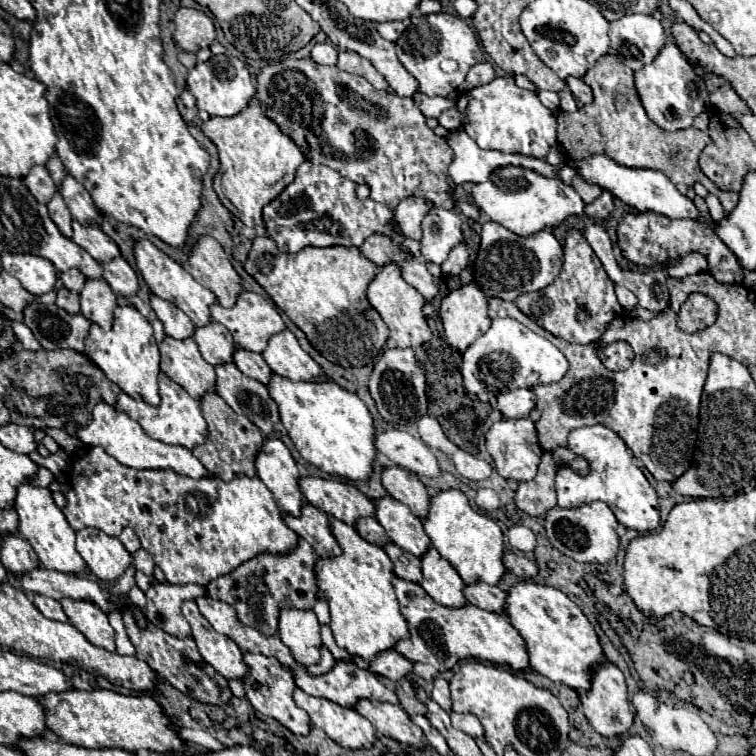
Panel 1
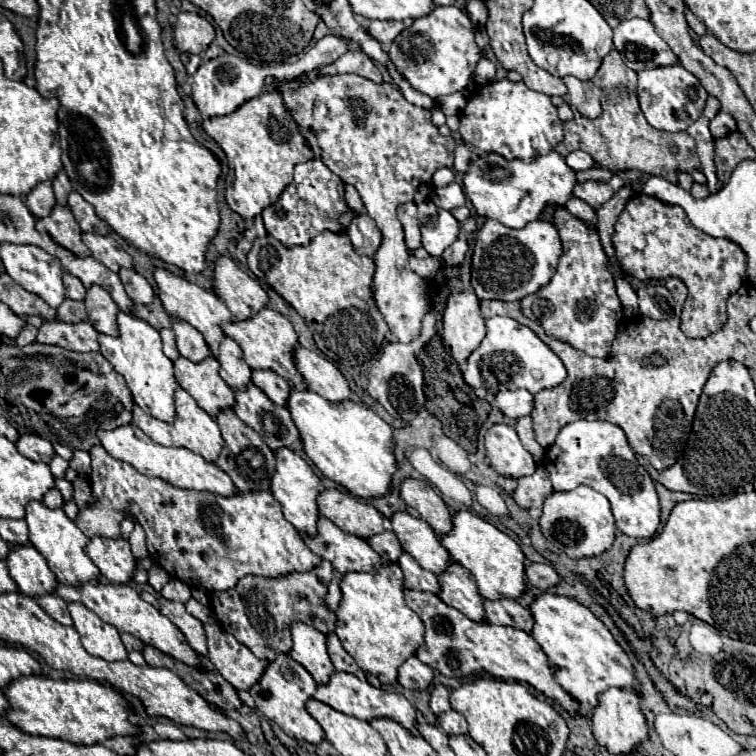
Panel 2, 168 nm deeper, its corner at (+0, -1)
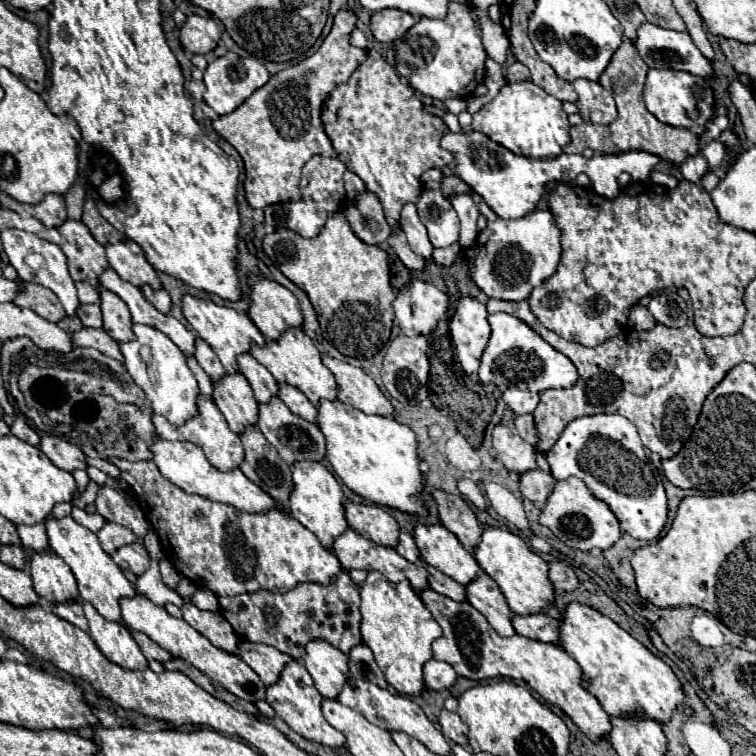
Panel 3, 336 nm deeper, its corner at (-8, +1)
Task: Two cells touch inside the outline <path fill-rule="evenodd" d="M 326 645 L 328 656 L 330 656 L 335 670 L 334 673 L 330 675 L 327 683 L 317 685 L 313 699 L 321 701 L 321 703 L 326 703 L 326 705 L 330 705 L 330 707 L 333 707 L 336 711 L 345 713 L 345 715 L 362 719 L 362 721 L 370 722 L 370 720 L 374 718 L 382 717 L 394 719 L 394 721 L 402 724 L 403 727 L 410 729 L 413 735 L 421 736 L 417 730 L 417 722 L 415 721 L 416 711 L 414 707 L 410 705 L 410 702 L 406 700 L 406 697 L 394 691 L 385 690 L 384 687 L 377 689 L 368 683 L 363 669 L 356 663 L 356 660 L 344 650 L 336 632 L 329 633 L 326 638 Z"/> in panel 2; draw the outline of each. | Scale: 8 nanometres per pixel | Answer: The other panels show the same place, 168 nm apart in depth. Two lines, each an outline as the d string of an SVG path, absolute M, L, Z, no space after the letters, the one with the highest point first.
M336 632L329 633L326 638L326 645L328 656L330 656L335 670L356 675L360 680L366 680L363 669L356 663L356 660L344 650Z
M334 670L327 683L317 685L313 699L326 703L326 705L330 705L330 707L333 707L336 711L345 713L345 715L362 719L362 721L370 722L374 718L382 717L394 719L394 721L402 724L403 727L410 729L413 735L421 736L417 730L417 722L415 721L416 711L410 705L410 702L406 700L406 697L394 691L385 690L384 687L377 689L368 683L367 680L358 679L356 675Z

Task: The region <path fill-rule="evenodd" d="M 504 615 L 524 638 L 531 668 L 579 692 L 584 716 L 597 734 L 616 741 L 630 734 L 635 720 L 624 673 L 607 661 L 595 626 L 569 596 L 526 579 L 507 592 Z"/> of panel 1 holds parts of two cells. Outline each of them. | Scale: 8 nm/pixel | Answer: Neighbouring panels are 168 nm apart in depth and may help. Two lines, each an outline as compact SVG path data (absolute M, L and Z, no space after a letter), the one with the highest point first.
M526 579L507 592L504 615L524 638L532 669L576 692L590 690L595 666L607 662L607 658L595 626L569 596L557 588Z
M610 661L595 666L593 670L590 690L579 693L579 698L584 711L584 716L592 729L604 739L622 740L624 736L630 734L632 723L634 723L634 712L629 704L628 686L626 686L624 673Z

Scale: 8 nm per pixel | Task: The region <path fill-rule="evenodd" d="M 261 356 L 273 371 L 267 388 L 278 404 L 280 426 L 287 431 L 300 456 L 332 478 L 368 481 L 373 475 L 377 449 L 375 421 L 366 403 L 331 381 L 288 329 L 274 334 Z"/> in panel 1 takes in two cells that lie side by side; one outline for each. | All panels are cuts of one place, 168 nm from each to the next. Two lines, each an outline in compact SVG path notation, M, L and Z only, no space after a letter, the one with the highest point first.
M288 329L278 331L261 355L273 371L294 382L328 382L331 379L298 344L294 334Z
M273 374L267 386L270 397L278 404L280 426L287 431L288 437L298 453L310 465L319 468L332 478L353 481L368 481L373 475L373 464L377 455L375 446L375 421L368 411L366 403L355 393L344 390L334 381L328 382L294 382Z

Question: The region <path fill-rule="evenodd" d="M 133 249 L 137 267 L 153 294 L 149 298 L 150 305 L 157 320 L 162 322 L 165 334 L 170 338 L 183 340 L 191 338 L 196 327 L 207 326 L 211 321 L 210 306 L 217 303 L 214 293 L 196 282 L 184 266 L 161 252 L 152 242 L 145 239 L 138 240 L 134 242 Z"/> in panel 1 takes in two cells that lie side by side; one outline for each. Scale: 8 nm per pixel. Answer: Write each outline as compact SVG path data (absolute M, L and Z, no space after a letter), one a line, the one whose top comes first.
M145 239L138 240L134 242L133 249L137 267L152 294L182 310L197 327L207 326L211 321L210 306L217 303L214 293L196 282L184 266L161 252L152 242Z
M155 295L149 300L157 320L162 322L165 334L170 338L183 340L194 335L197 326L191 322L182 310Z

